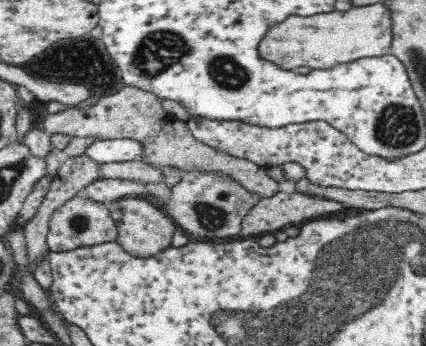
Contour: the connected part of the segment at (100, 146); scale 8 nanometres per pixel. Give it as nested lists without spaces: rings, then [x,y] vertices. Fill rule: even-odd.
[[[99,139],[94,141],[84,154],[99,164],[122,163],[142,159],[142,149],[142,142],[136,139]]]

